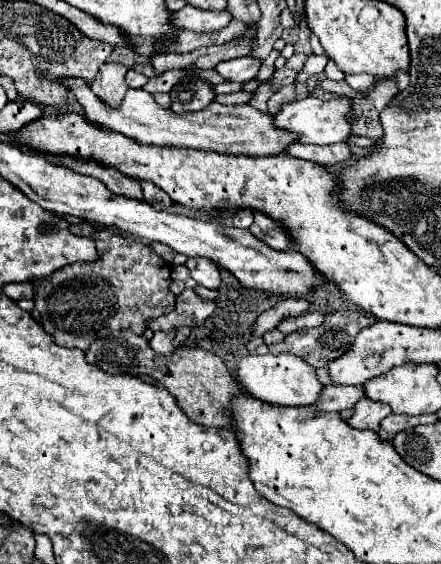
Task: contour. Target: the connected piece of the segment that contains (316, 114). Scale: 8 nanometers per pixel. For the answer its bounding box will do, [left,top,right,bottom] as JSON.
[275,97,355,145]

